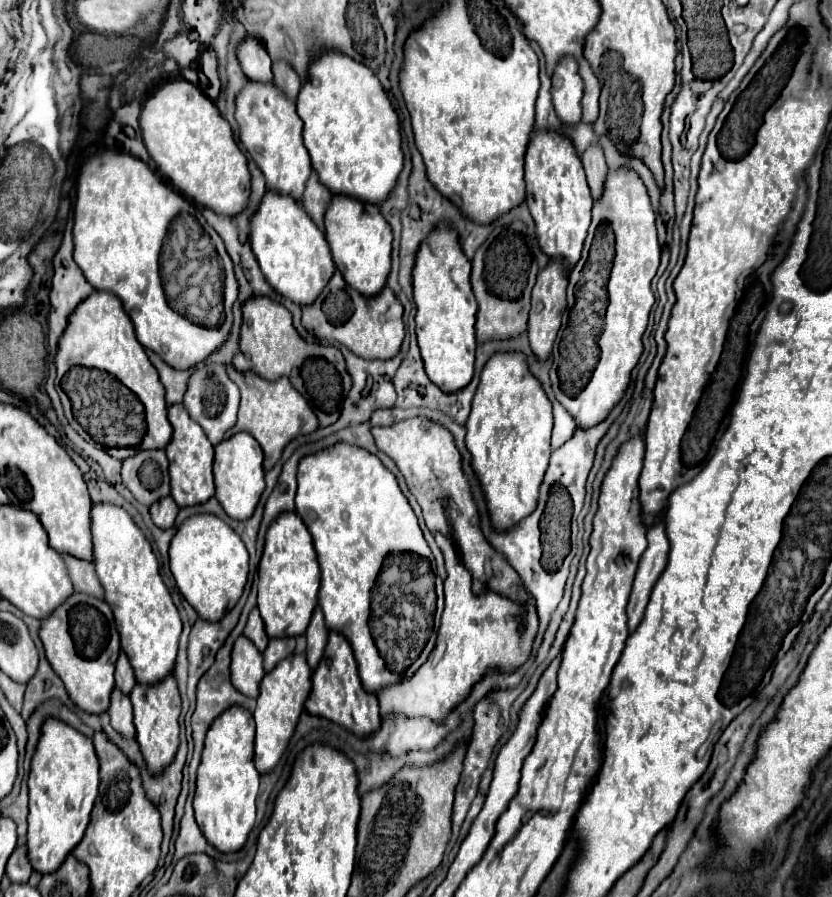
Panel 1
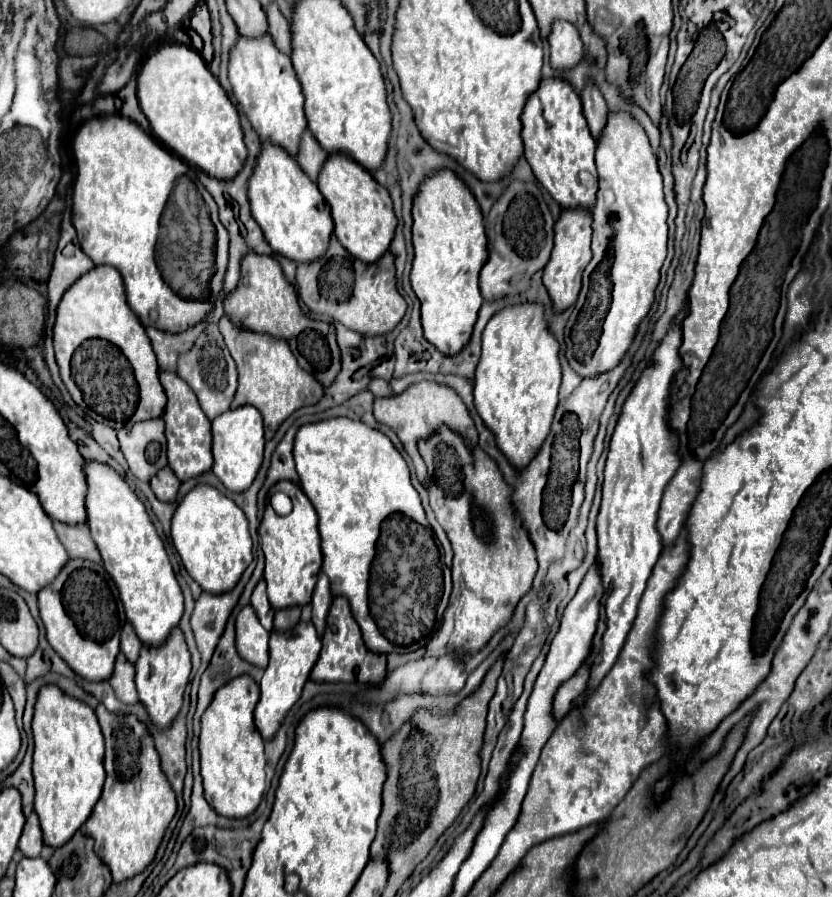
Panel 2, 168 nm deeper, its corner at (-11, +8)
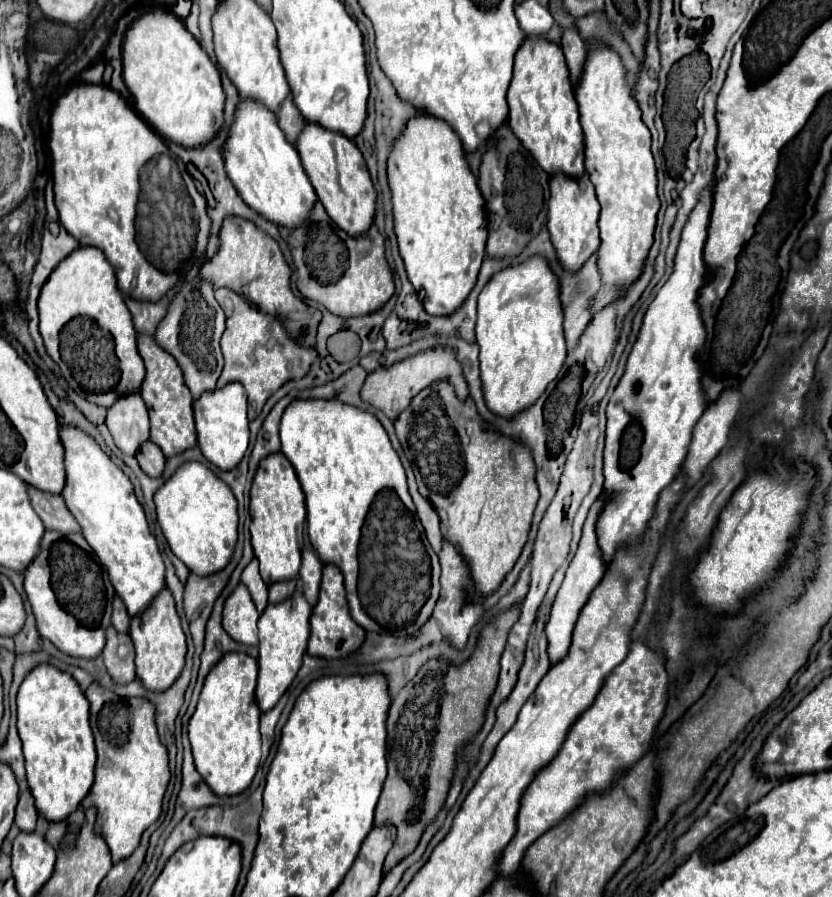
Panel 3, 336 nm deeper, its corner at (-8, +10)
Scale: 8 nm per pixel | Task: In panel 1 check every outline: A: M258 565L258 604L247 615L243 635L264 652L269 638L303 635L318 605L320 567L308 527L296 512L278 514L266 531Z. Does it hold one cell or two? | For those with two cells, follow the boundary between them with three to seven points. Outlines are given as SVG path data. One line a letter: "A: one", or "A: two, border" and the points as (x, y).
A: two, border (257, 606), (265, 632), (269, 637)

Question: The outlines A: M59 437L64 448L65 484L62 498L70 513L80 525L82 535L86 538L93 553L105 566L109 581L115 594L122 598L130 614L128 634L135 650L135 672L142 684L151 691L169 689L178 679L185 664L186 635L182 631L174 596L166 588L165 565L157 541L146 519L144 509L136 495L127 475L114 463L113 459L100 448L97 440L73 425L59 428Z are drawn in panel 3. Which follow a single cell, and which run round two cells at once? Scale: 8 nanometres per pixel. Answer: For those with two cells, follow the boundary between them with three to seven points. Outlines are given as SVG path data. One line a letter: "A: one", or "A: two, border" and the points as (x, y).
A: two, border (165, 588), (144, 609), (131, 617)

